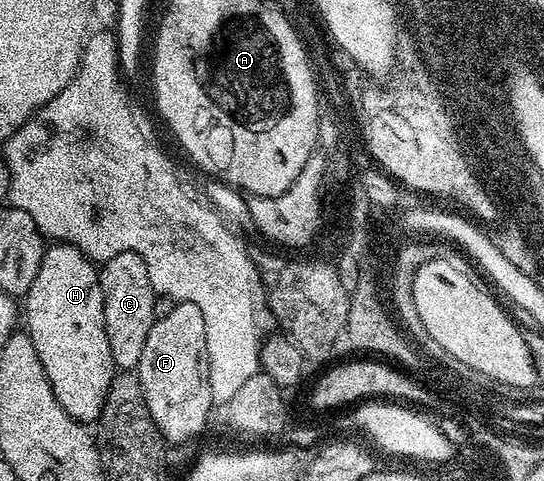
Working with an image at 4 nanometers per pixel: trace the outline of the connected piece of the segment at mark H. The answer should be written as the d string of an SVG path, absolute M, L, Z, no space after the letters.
M69 242L49 245L28 293L22 298L22 318L28 321L26 332L58 404L74 420L95 423L102 412L106 392L118 373L114 356L110 356L110 340L106 340L97 263Z

